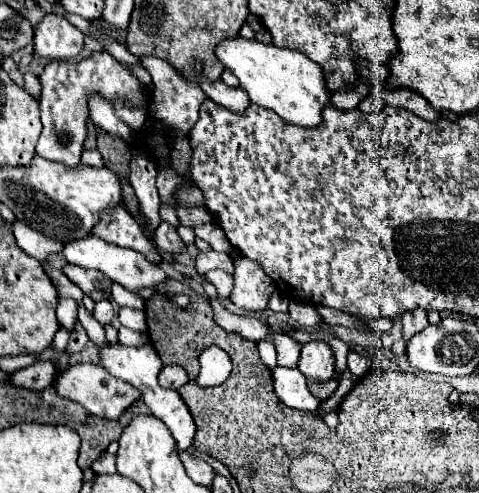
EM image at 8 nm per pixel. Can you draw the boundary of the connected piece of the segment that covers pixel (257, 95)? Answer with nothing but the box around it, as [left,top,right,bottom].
[216,37,330,127]

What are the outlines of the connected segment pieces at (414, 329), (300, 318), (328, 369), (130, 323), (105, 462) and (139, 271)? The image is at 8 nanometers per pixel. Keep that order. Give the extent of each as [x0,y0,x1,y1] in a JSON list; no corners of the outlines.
[[402,311,428,341],[290,301,322,327],[298,341,336,381],[118,307,146,331],[91,453,116,474],[62,235,166,287]]

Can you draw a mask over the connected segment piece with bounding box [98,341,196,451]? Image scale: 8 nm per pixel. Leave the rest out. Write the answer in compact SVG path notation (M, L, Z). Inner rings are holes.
M108 343L98 347L98 355L100 355L100 365L112 373L114 377L130 383L134 389L140 391L140 399L148 405L148 409L164 419L166 427L172 431L176 443L178 443L178 449L180 451L186 451L190 445L192 445L192 439L194 439L194 433L196 433L196 425L194 425L194 419L190 415L190 409L188 405L184 405L184 399L180 397L178 391L174 389L164 389L158 385L158 374L163 367L160 357L156 355L156 349L152 349L152 345L142 345L142 347L128 347L128 345L122 345L122 343Z

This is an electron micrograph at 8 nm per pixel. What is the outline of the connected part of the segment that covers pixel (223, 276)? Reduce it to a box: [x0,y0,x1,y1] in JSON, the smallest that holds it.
[206,269,234,297]

